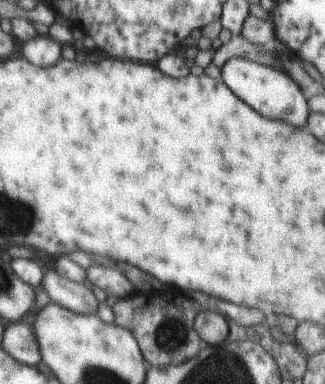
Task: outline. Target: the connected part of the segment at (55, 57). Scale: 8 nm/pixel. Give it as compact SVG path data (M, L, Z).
M42 34L37 35L35 39L29 39L21 47L22 56L39 65L39 67L53 67L61 61L63 57L62 44L52 39L50 36Z

